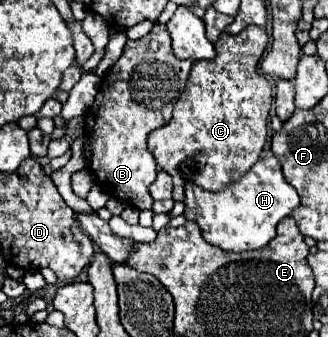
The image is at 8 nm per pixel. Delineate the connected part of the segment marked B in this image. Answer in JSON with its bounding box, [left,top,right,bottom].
[85,23,193,209]

